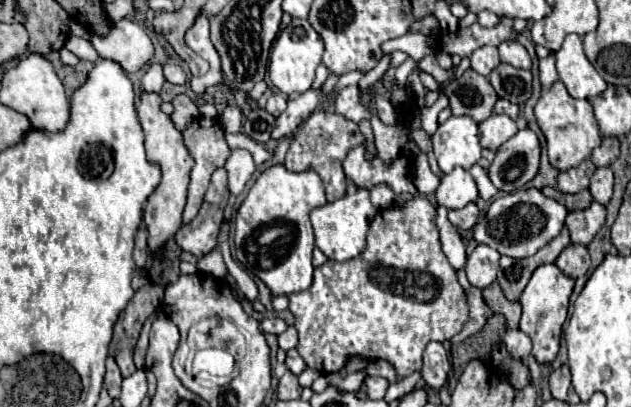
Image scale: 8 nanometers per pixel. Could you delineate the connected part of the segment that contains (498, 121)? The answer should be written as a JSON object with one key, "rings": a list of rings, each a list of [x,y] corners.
{"rings":[[[491,115],[479,123],[479,141],[481,147],[497,151],[507,139],[517,133],[517,125],[507,115]]]}

